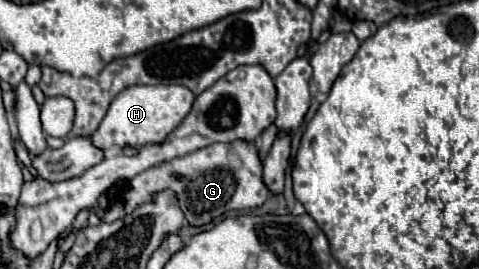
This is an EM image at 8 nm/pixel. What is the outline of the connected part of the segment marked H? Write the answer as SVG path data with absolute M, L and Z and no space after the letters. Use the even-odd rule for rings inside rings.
M157 84L157 86L129 86L123 90L113 104L109 106L107 116L103 118L99 130L91 136L95 146L101 150L107 150L111 146L145 146L145 144L155 144L163 142L175 126L189 114L193 106L195 94L181 84Z

